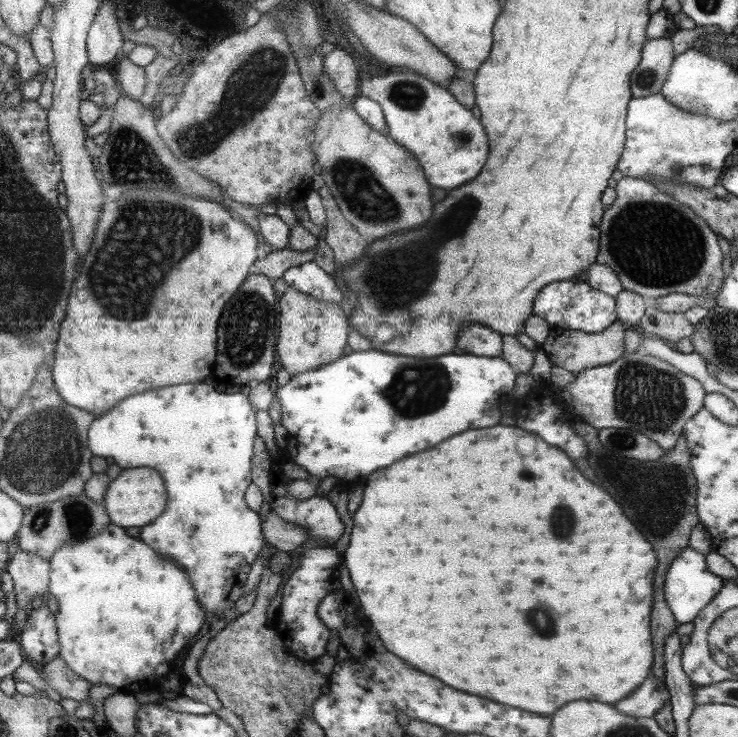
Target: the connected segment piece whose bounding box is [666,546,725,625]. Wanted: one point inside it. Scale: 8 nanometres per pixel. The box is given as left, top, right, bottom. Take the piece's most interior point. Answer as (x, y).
(691, 585)

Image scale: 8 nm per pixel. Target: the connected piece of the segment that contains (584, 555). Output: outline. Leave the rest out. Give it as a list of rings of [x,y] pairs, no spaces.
[[[502,424],[494,428],[468,430],[464,434],[458,434],[456,438],[448,438],[448,442],[440,442],[440,446],[404,458],[396,462],[396,466],[388,466],[388,470],[380,470],[380,476],[372,474],[372,478],[368,478],[364,486],[364,500],[354,514],[352,540],[344,554],[350,578],[354,582],[356,594],[360,594],[358,598],[362,602],[366,618],[378,630],[378,636],[384,638],[384,646],[388,646],[388,650],[392,650],[392,654],[396,654],[398,658],[404,658],[404,662],[408,662],[410,666],[424,670],[426,674],[440,678],[442,682],[448,682],[448,686],[456,686],[456,690],[480,694],[482,698],[486,698],[488,694],[488,698],[492,698],[494,702],[504,702],[508,706],[544,716],[550,716],[560,706],[580,698],[617,704],[624,696],[630,697],[646,680],[654,664],[650,612],[654,604],[652,582],[658,564],[656,554],[650,542],[624,516],[622,508],[610,498],[610,494],[586,480],[562,450],[548,446],[534,435],[536,450],[532,452],[532,456],[520,456],[516,442],[526,434],[528,433],[523,428]]]

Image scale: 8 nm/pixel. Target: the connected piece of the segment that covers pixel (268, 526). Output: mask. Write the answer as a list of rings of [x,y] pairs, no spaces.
[[[272,510],[264,516],[263,531],[268,544],[287,553],[296,550],[298,546],[308,540],[308,533],[304,527],[282,520]]]

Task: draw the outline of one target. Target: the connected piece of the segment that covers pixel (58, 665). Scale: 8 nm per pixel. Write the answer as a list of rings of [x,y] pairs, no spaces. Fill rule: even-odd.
[[[59,655],[54,660],[45,664],[41,672],[42,680],[57,692],[62,699],[72,699],[78,702],[86,701],[89,689],[92,687],[86,680],[64,662]]]

